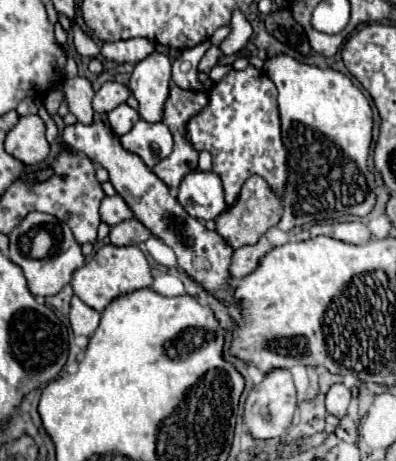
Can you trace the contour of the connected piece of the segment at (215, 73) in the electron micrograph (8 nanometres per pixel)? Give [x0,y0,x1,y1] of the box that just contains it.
[198,64,232,82]

